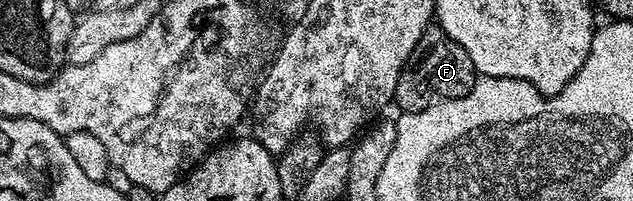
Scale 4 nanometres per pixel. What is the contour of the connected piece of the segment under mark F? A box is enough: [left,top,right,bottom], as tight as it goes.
[394,25,477,112]

